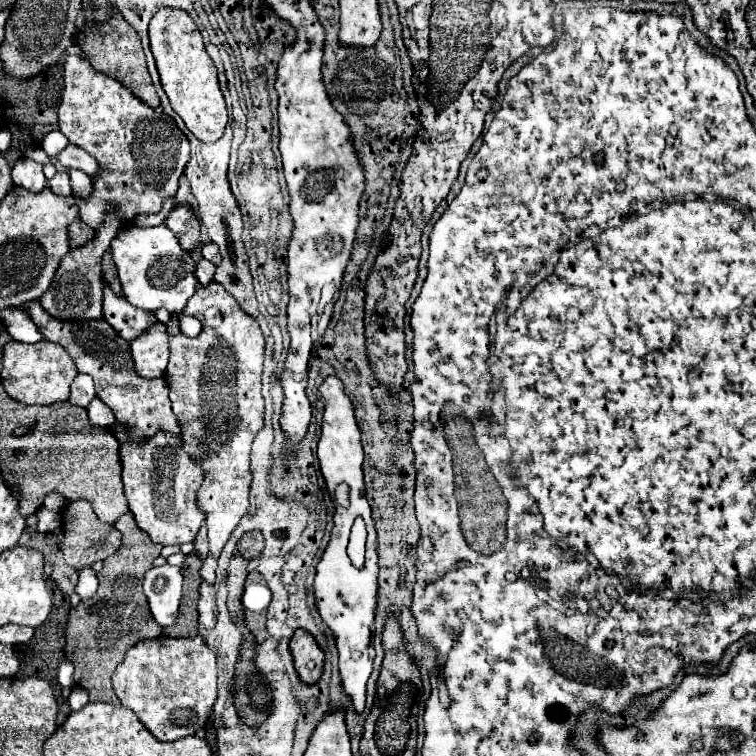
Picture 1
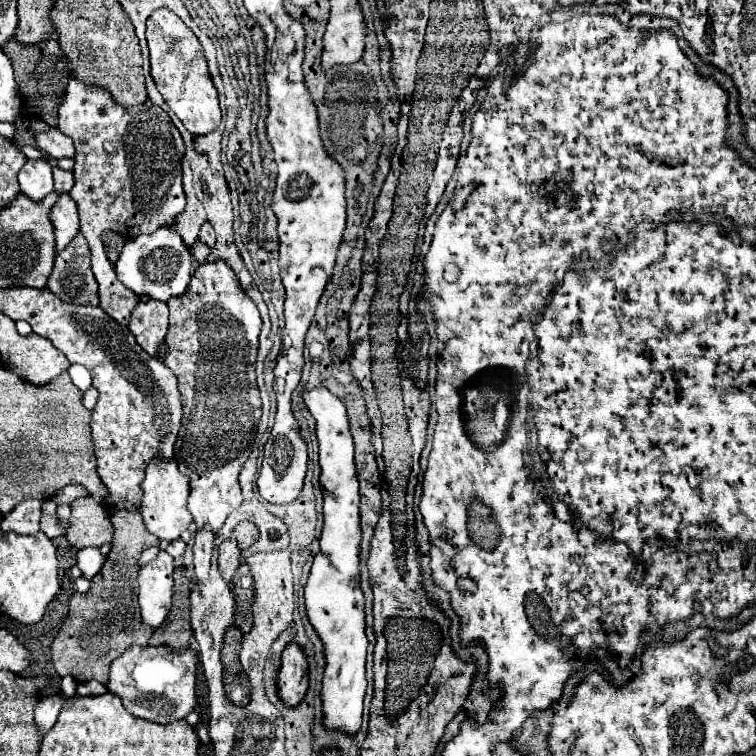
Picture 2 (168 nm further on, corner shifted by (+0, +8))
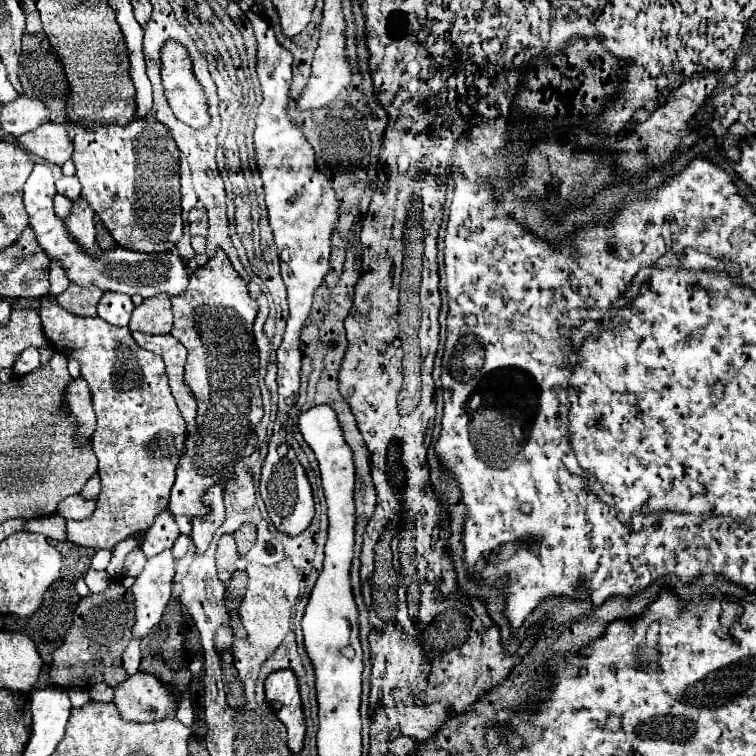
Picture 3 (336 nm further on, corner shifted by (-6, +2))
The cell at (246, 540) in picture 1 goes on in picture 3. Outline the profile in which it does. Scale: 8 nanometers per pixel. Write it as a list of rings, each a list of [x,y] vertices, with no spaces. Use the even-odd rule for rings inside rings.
[[[243,524],[235,534],[235,542],[237,542],[237,550],[239,554],[247,554],[251,550],[251,546],[255,544],[255,538],[257,538],[257,530],[253,524]]]

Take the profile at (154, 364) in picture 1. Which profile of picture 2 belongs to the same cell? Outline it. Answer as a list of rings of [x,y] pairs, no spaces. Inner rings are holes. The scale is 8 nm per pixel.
[[[147,300],[139,302],[137,308],[133,308],[133,316],[129,318],[129,330],[137,338],[137,344],[149,356],[159,356],[157,348],[159,342],[165,340],[169,326],[167,320],[169,320],[169,308],[165,302]]]

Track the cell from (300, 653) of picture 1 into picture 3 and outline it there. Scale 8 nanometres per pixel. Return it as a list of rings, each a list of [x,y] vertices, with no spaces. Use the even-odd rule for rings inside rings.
[[[287,668],[269,674],[265,680],[265,696],[275,714],[287,726],[291,752],[299,752],[305,738],[305,716],[295,672]]]

